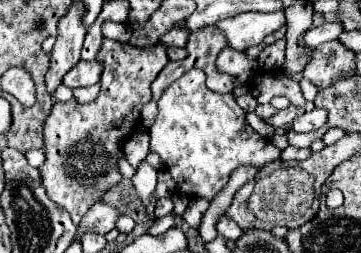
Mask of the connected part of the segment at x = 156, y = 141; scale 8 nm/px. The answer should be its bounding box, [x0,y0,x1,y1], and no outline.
[149,70,281,200]

